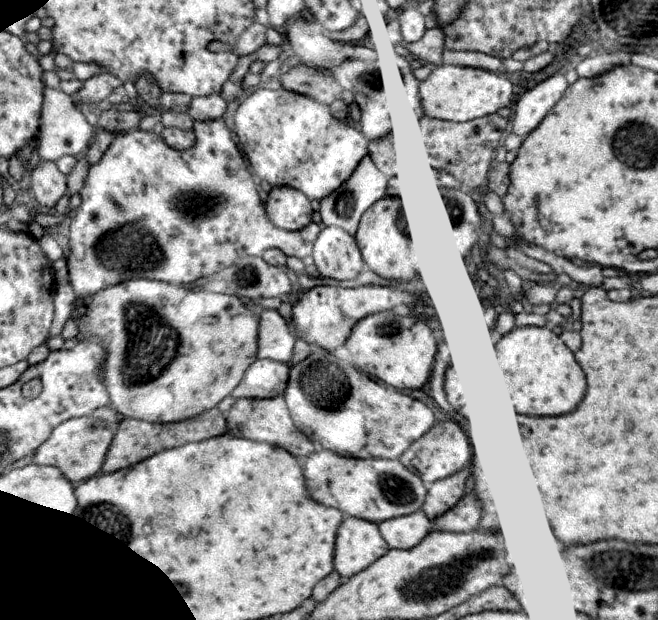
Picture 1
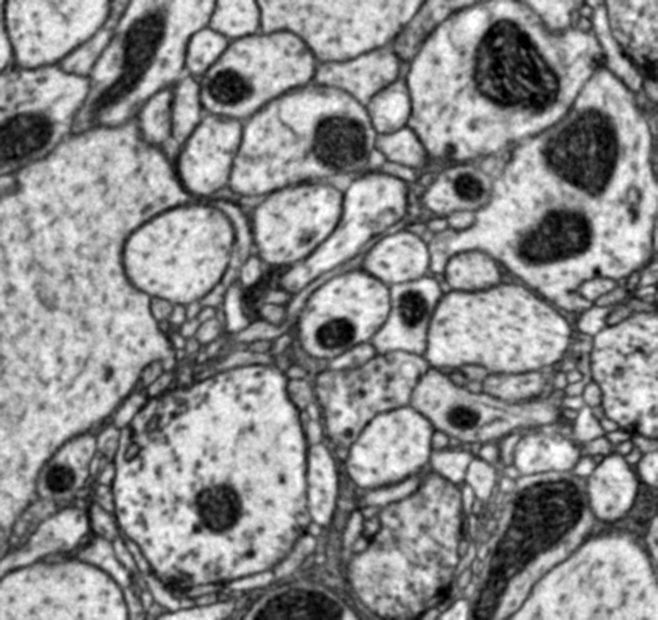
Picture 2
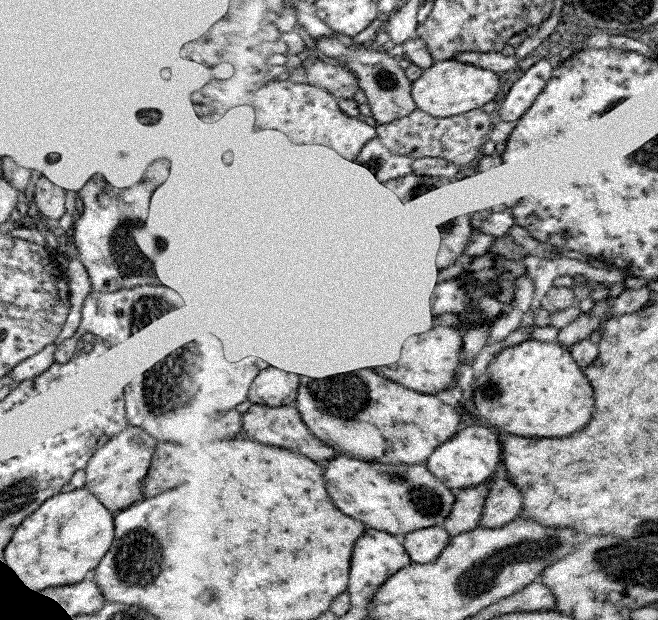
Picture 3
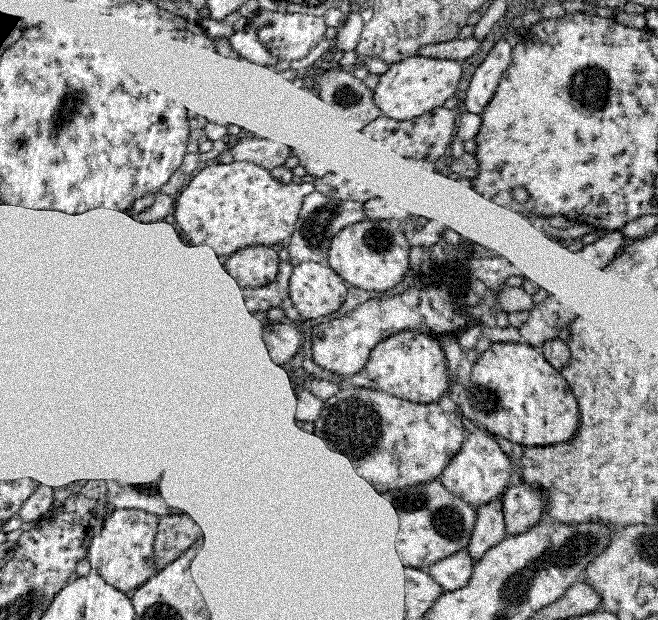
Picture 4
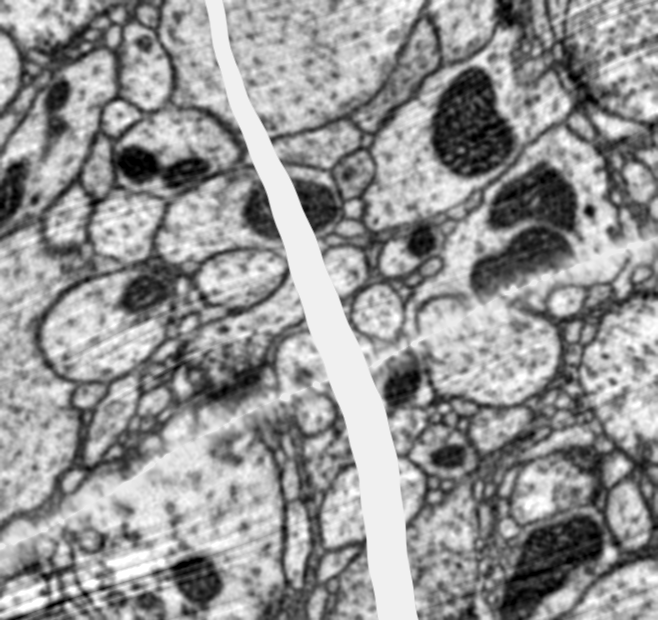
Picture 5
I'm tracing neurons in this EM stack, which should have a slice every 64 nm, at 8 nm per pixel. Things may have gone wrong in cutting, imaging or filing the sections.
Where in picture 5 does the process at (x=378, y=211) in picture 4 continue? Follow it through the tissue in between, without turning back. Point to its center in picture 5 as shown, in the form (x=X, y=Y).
(x=319, y=413)

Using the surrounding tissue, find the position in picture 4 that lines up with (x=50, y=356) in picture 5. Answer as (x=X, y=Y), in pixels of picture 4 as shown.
(x=575, y=410)

